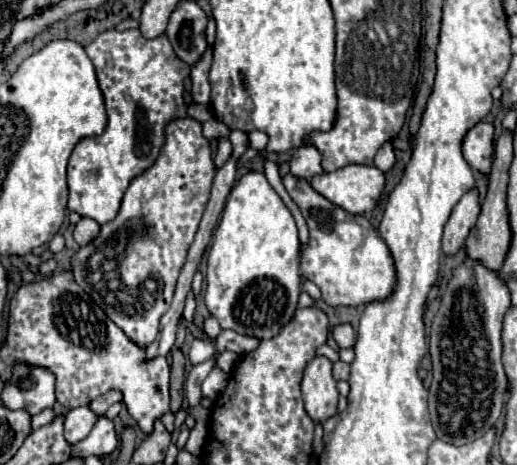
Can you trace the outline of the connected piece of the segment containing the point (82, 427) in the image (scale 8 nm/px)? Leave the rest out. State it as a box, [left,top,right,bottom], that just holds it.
[65,405,97,445]

